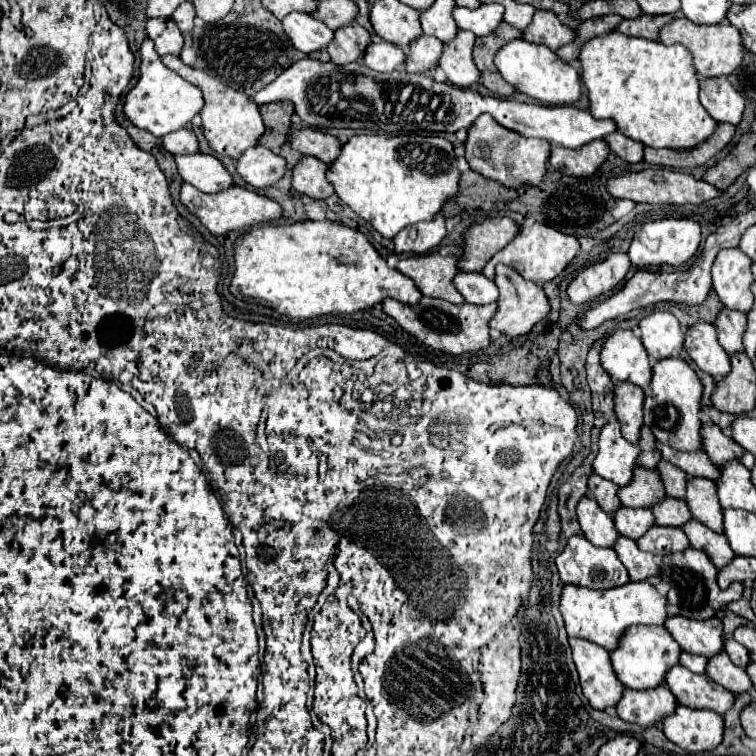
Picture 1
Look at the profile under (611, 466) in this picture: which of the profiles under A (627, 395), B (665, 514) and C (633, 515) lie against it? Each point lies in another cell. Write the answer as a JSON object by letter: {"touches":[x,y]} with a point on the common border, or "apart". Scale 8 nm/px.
{"A":{"touches":[623,436]},"B":"apart","C":"apart"}

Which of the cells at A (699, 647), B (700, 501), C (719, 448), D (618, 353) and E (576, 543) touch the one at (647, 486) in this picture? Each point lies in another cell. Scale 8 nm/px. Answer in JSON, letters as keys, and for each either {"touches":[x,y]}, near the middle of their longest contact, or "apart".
{"A":"apart","B":"apart","C":"apart","D":"apart","E":"apart"}

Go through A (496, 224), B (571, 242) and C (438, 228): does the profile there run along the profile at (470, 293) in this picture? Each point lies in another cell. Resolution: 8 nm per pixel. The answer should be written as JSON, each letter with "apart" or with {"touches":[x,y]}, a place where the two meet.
{"A":{"touches":[471,271]},"B":{"touches":[487,277]},"C":"apart"}

